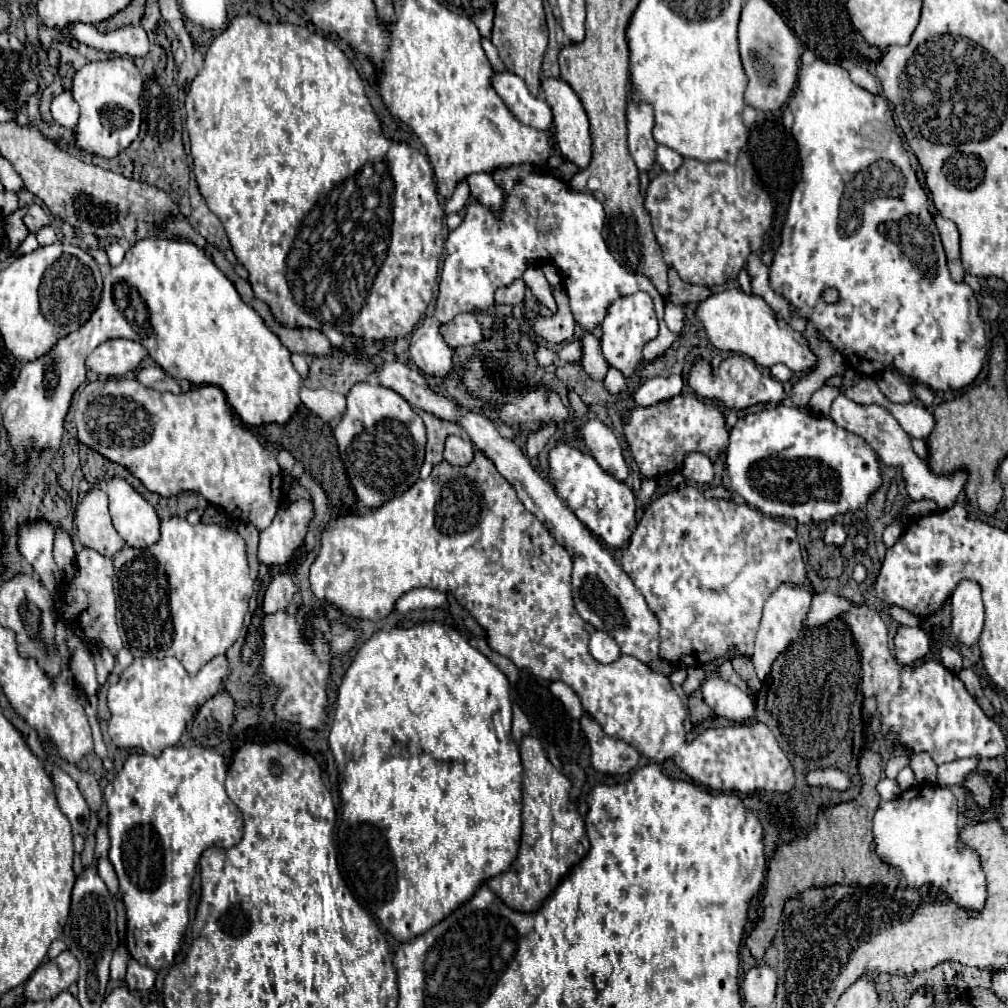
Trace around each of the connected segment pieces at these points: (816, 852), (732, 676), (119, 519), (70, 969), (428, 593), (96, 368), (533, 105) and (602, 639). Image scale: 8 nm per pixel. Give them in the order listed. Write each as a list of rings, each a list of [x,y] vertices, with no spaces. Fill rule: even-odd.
[[[862,751],[858,769],[862,775],[862,791],[856,799],[838,803],[832,807],[822,807],[816,819],[816,827],[808,831],[806,835],[782,843],[776,847],[774,857],[768,863],[766,873],[766,887],[764,897],[760,901],[762,915],[758,917],[752,933],[746,937],[746,945],[752,951],[752,955],[760,961],[764,957],[766,947],[776,935],[778,919],[784,907],[784,901],[790,897],[796,897],[800,891],[804,891],[810,885],[832,885],[832,883],[854,883],[854,885],[872,885],[882,883],[896,887],[900,881],[900,873],[896,867],[886,865],[878,855],[874,847],[874,835],[872,835],[872,817],[878,809],[880,795],[876,791],[876,783],[882,775],[882,759],[878,753]]]
[[[726,659],[722,665],[720,665],[720,671],[718,671],[718,673],[720,673],[720,677],[722,677],[722,679],[726,679],[726,681],[728,681],[728,683],[732,683],[732,685],[738,685],[740,689],[744,689],[744,691],[748,693],[748,687],[746,687],[746,683],[744,683],[744,681],[742,681],[742,679],[740,679],[736,673],[734,673],[734,669],[732,669],[732,663],[730,663],[728,659]]]
[[[124,479],[108,481],[110,517],[118,535],[126,545],[146,549],[160,541],[160,519],[154,507]]]
[[[62,951],[56,959],[48,959],[26,983],[24,1001],[50,1001],[62,991],[68,991],[72,983],[78,981],[76,957]]]
[[[412,589],[396,601],[396,611],[406,613],[414,609],[434,609],[446,605],[446,595],[434,589]]]
[[[110,339],[86,357],[86,367],[98,375],[118,377],[128,371],[134,371],[144,357],[146,349],[138,341]]]
[[[494,71],[490,79],[492,89],[504,101],[508,111],[524,125],[534,129],[548,129],[552,123],[552,111],[546,101],[532,97],[524,79],[512,71]]]
[[[594,631],[590,637],[590,653],[600,663],[612,663],[620,657],[618,643],[606,631]]]

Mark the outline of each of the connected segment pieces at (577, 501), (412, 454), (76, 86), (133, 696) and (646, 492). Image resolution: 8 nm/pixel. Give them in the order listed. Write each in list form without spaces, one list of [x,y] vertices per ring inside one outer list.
[[[560,441],[550,451],[550,483],[558,497],[576,513],[576,517],[608,547],[620,549],[628,543],[636,527],[636,499],[632,489],[606,473],[592,455],[580,453],[572,443]]]
[[[356,383],[348,393],[348,409],[334,429],[334,437],[348,479],[364,507],[378,509],[418,481],[424,463],[426,429],[422,417],[396,391],[374,383]]]
[[[110,57],[106,61],[86,63],[73,77],[71,93],[76,103],[82,107],[84,115],[84,135],[94,135],[96,139],[122,139],[122,147],[128,147],[138,131],[140,131],[140,93],[142,93],[142,77],[138,67],[130,57]]]
[[[226,655],[214,657],[206,663],[196,677],[190,677],[184,667],[176,661],[176,657],[166,659],[134,659],[134,663],[120,675],[116,685],[110,685],[107,692],[107,705],[112,713],[110,717],[110,737],[116,747],[140,747],[148,755],[160,755],[166,747],[172,747],[180,741],[180,735],[186,731],[186,723],[194,717],[198,707],[208,701],[212,695],[224,691],[224,679],[230,675],[230,661]]]
[[[644,479],[642,481],[642,487],[638,491],[638,499],[644,501],[644,505],[648,505],[650,499],[652,499],[652,495],[654,495],[654,491],[656,491],[656,487],[658,487],[656,479]]]

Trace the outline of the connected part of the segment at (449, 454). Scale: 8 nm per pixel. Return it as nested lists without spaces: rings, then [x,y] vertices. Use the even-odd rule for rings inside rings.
[[[448,435],[446,437],[446,449],[444,459],[452,465],[468,465],[474,457],[472,441],[468,441],[466,435]]]

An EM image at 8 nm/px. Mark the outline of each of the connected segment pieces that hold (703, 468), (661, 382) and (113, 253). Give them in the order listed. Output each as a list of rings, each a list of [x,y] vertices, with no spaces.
[[[688,453],[684,457],[682,465],[682,475],[690,481],[696,481],[698,485],[708,485],[714,477],[714,467],[712,461],[704,453]]]
[[[680,375],[654,377],[654,379],[644,381],[640,385],[640,389],[632,393],[632,401],[636,403],[636,407],[648,407],[648,405],[654,405],[654,403],[680,395],[682,385],[684,385],[684,381]]]
[[[112,243],[108,249],[106,249],[106,253],[108,253],[108,259],[110,259],[110,265],[114,267],[114,265],[120,265],[120,261],[124,259],[124,249],[120,247],[120,243]]]

